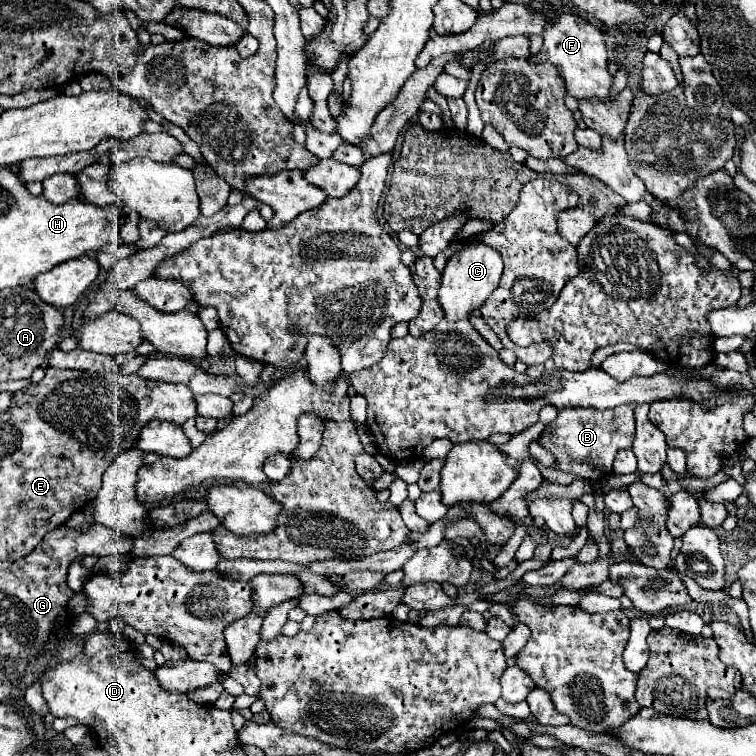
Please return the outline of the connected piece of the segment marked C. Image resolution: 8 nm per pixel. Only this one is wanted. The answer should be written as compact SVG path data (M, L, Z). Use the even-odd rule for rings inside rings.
M474 236L456 238L456 240L462 242L462 250L458 250L454 256L448 258L442 272L442 284L438 290L438 298L444 308L444 314L446 318L452 320L468 318L470 310L480 308L486 302L486 298L492 294L492 290L496 290L496 284L500 282L500 274L502 274L502 256L498 250L494 250L492 246L484 244L480 238Z

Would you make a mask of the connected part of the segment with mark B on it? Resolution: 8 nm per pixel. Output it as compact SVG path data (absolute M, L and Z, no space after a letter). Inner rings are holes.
M624 404L614 409L564 408L558 410L558 418L550 422L540 434L538 442L550 450L558 460L558 470L574 472L580 478L600 480L612 474L612 462L620 450L632 446L635 436L634 404ZM588 460L594 460L592 464Z

